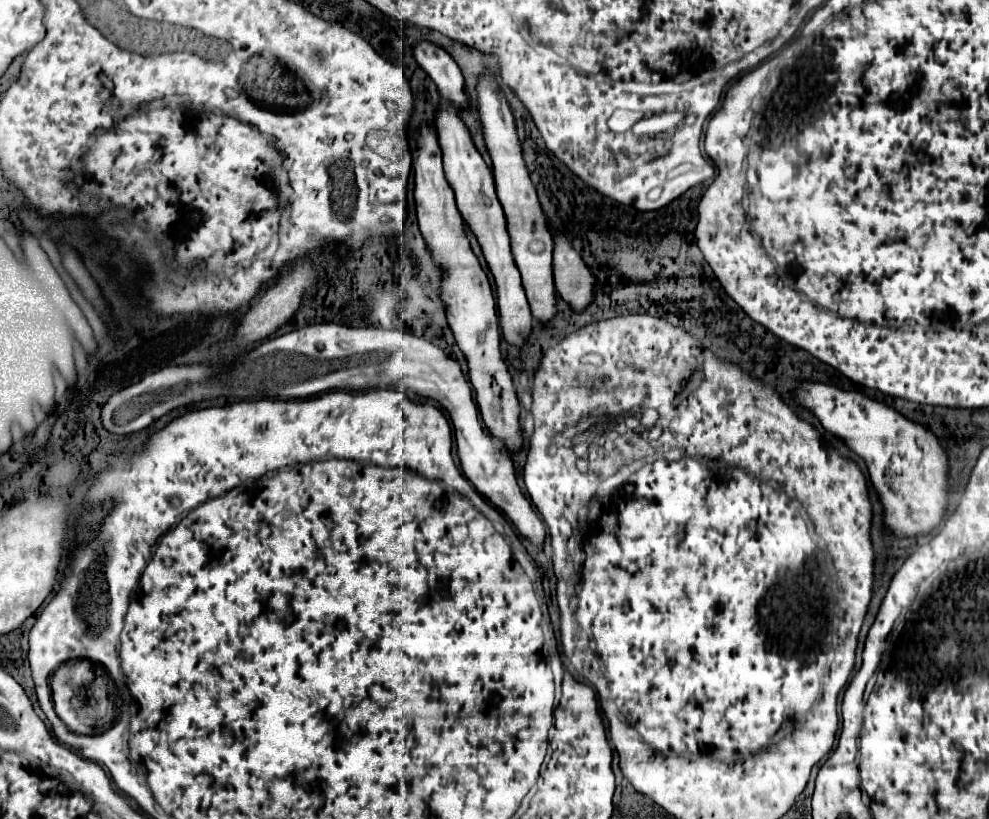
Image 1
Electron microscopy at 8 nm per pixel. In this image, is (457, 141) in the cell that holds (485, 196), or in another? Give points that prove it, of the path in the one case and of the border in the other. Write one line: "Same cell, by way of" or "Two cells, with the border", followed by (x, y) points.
Same cell, by way of (481, 197)

